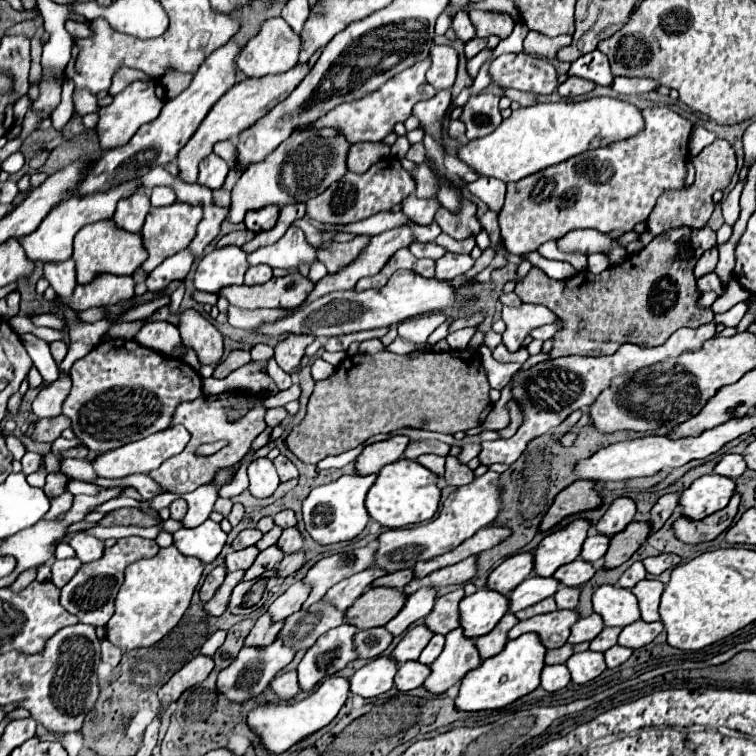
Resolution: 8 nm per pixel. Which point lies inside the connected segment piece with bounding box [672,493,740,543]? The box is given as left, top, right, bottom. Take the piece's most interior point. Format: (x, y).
(688, 531)

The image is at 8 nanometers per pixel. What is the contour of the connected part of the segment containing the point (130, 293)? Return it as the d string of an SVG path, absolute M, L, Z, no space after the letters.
M100 275L92 285L76 285L74 295L70 297L70 307L76 311L84 311L88 307L102 307L120 303L134 297L134 281L132 277L116 277L116 275Z

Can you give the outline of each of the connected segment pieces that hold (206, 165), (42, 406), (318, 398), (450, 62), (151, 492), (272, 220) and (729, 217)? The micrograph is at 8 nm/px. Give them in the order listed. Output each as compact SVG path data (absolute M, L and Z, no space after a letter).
M212 153L200 163L198 183L206 185L210 189L218 189L224 183L226 175L228 175L228 163L222 157L218 157L216 153Z
M58 373L58 379L48 383L46 387L40 389L38 397L32 403L32 411L38 419L42 417L54 417L62 413L62 401L66 399L68 391L70 391L72 379L68 373Z
M472 349L464 351L444 351L444 353L426 353L420 357L396 355L390 351L382 351L376 355L358 353L354 357L346 357L334 375L324 381L318 381L314 393L308 401L308 413L300 425L296 425L286 443L290 451L304 463L318 463L328 455L338 455L356 445L364 443L372 435L390 433L402 427L416 427L426 431L438 431L454 435L458 431L468 431L482 425L492 411L492 401L488 397L490 385L486 373L480 365L480 353Z
M434 45L430 51L432 65L426 73L428 83L434 89L450 89L456 79L456 69L458 69L458 51L448 45Z
M134 474L120 479L98 477L90 483L103 488L132 486L145 500L152 500L157 495L166 492L152 478L145 474Z
M268 205L264 209L256 209L252 213L246 213L246 219L244 219L244 225L250 229L250 231L268 231L276 225L276 219L278 219L278 213L280 213L280 207L274 207L274 205Z
M746 178L740 180L734 189L728 193L728 197L724 197L724 199L722 199L722 215L724 215L724 221L726 221L728 225L734 225L734 221L738 219L738 213L740 213L738 199L740 199L746 180Z

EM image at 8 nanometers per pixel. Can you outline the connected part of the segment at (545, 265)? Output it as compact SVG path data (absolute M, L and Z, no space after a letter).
M526 253L524 259L528 259L530 263L534 263L536 267L544 269L546 275L550 275L552 279L564 279L564 277L572 277L572 273L576 273L576 269L570 263L564 263L564 261L548 261L548 259L540 257L538 253Z

